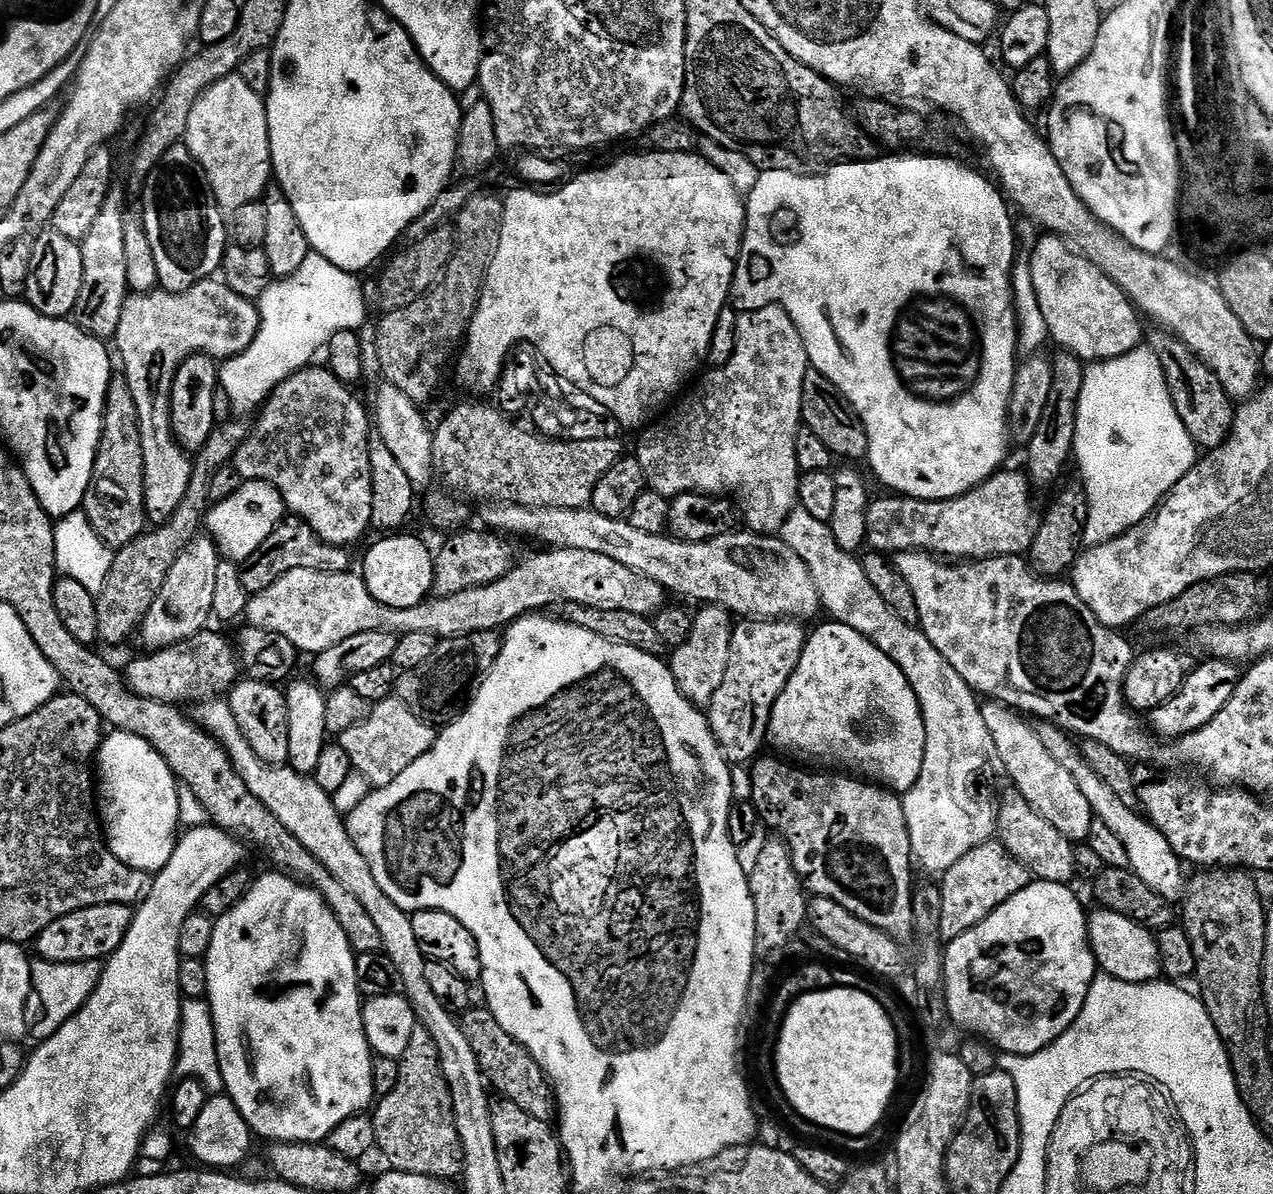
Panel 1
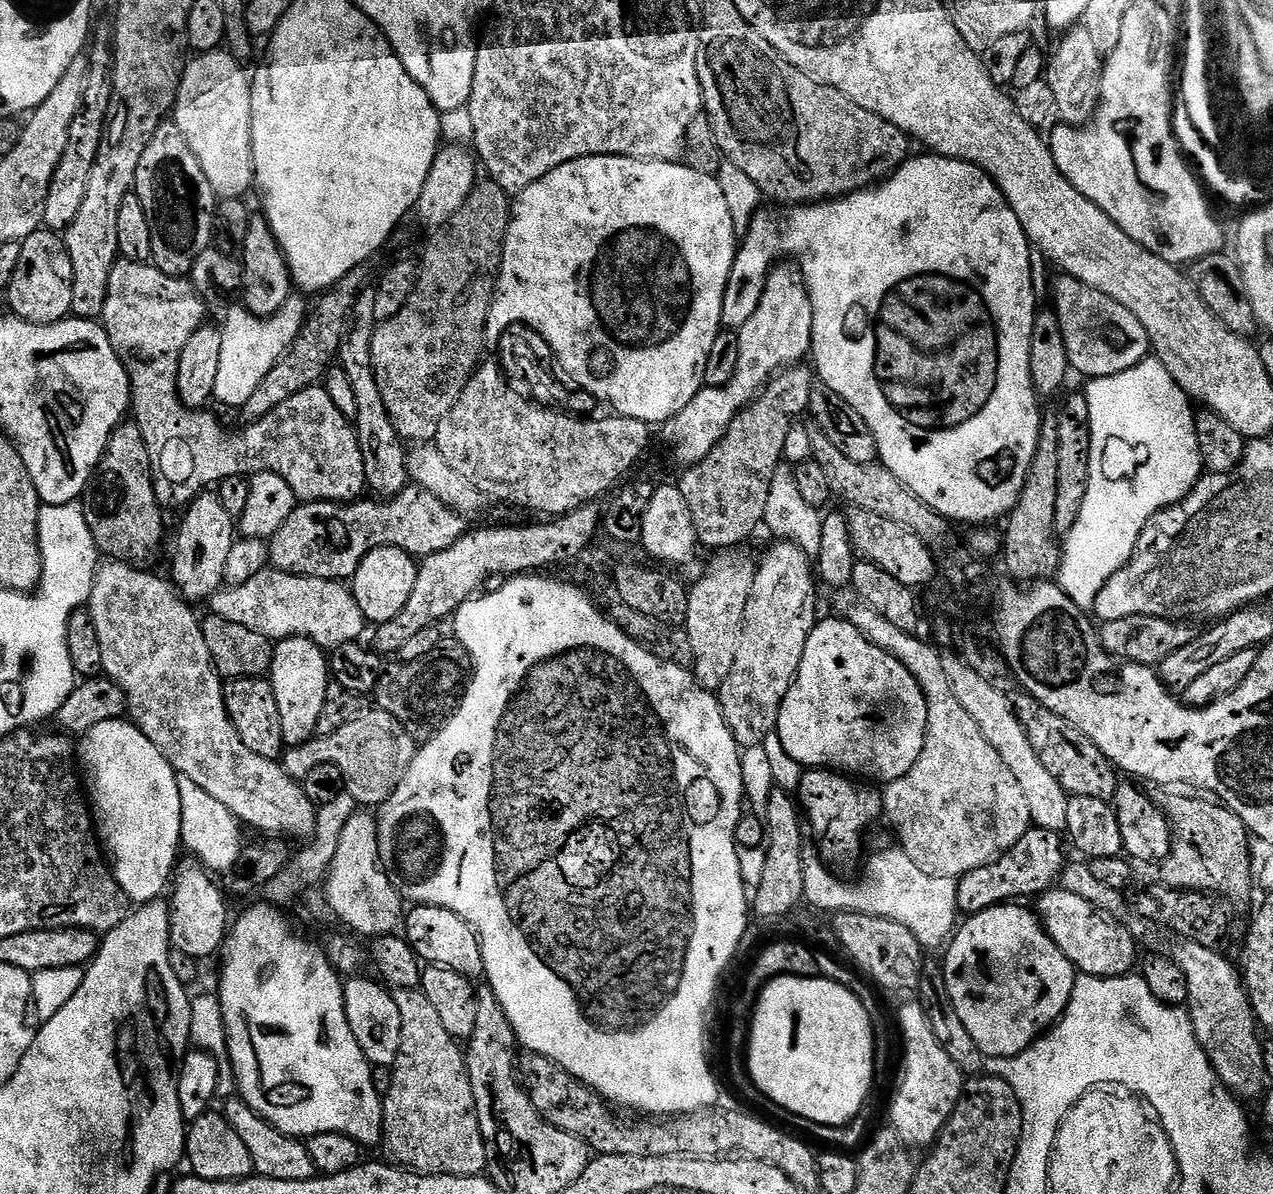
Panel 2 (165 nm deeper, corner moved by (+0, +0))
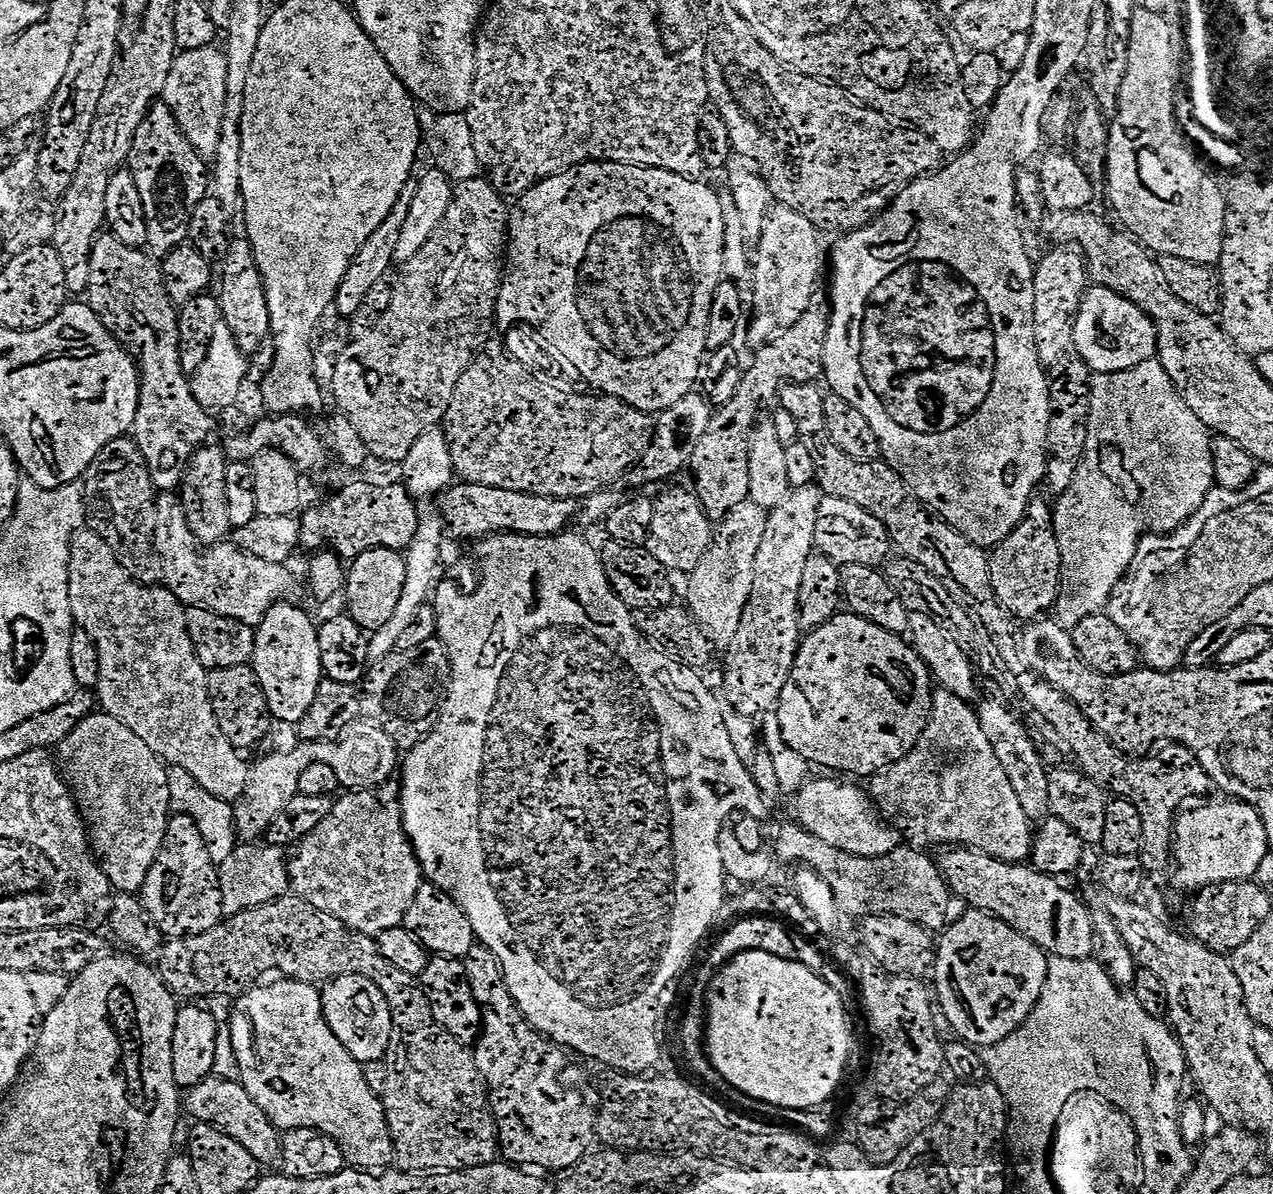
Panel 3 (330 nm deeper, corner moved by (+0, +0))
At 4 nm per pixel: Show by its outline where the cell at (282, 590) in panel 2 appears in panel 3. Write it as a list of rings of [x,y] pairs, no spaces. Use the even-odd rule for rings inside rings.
[[[161,495],[156,505],[156,549],[162,558],[164,584],[188,608],[205,608],[227,620],[258,626],[270,609],[285,599],[292,588],[292,576],[282,564],[262,562],[248,556],[235,543],[224,542],[205,556],[196,553],[198,541],[190,530],[183,503]]]

